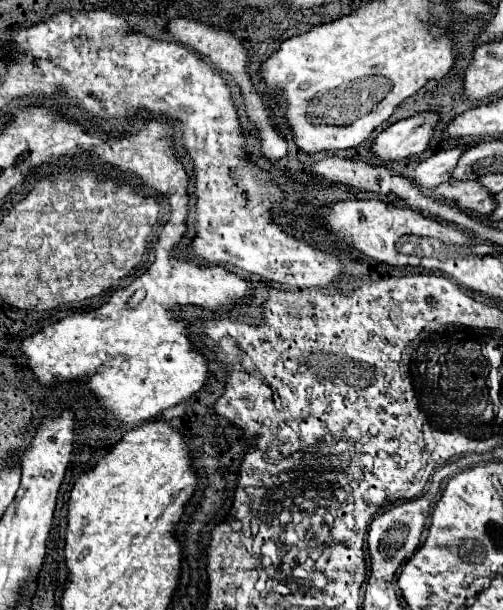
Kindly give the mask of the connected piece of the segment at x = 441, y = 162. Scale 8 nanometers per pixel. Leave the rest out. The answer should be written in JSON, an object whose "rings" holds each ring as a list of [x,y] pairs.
{"rings":[[[459,144],[451,150],[439,150],[425,162],[415,166],[413,180],[423,188],[435,188],[447,180],[451,180],[451,172],[455,170],[455,164],[459,162],[459,156],[467,150],[467,144]]]}

